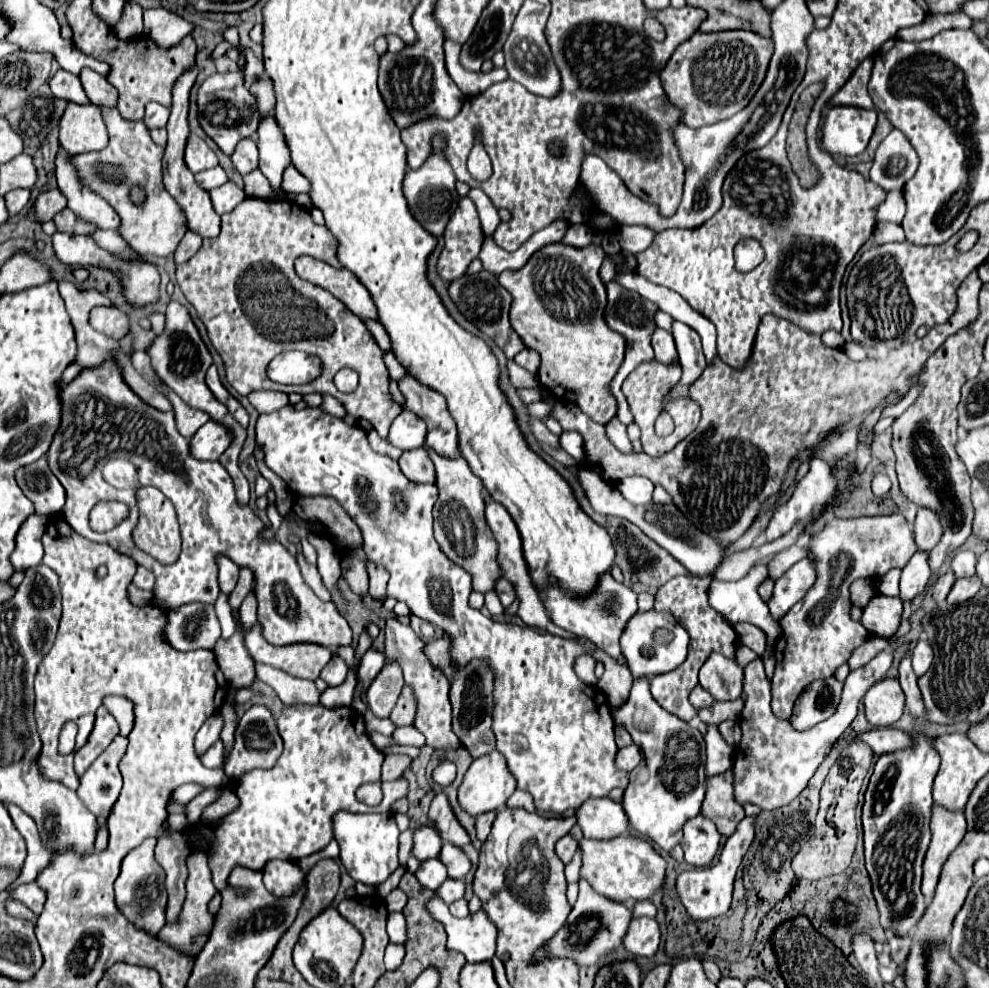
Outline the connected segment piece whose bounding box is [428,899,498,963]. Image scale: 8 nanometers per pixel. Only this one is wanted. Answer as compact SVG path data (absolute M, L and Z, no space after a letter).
M432 899L428 903L428 911L444 923L448 933L446 947L452 951L460 951L468 963L490 961L494 957L498 929L488 919L484 909L468 915L466 919L456 919L450 915L448 905L442 903L442 899Z

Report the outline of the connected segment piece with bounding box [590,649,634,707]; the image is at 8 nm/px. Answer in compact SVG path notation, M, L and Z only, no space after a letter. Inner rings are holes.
M596 649L594 653L590 653L596 661L600 661L604 665L604 675L600 677L600 681L596 683L596 687L606 695L608 703L612 707L618 707L626 701L626 695L630 693L632 687L632 673L628 671L626 665L620 665L616 659L612 659L610 655L606 655L604 651Z

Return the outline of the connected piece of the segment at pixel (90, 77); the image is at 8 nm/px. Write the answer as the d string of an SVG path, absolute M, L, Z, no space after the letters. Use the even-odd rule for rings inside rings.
M82 71L80 81L84 85L84 91L90 99L90 103L100 105L100 107L116 107L118 103L118 91L106 81L106 77L98 75L96 71Z

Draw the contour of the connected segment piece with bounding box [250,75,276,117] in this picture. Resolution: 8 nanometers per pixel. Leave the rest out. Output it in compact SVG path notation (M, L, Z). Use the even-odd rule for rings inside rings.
M260 75L254 81L254 85L252 85L250 91L254 91L254 97L258 99L258 107L262 107L262 117L266 113L270 113L272 107L274 107L276 97L274 97L274 87L272 87L272 81L268 79L268 75Z

